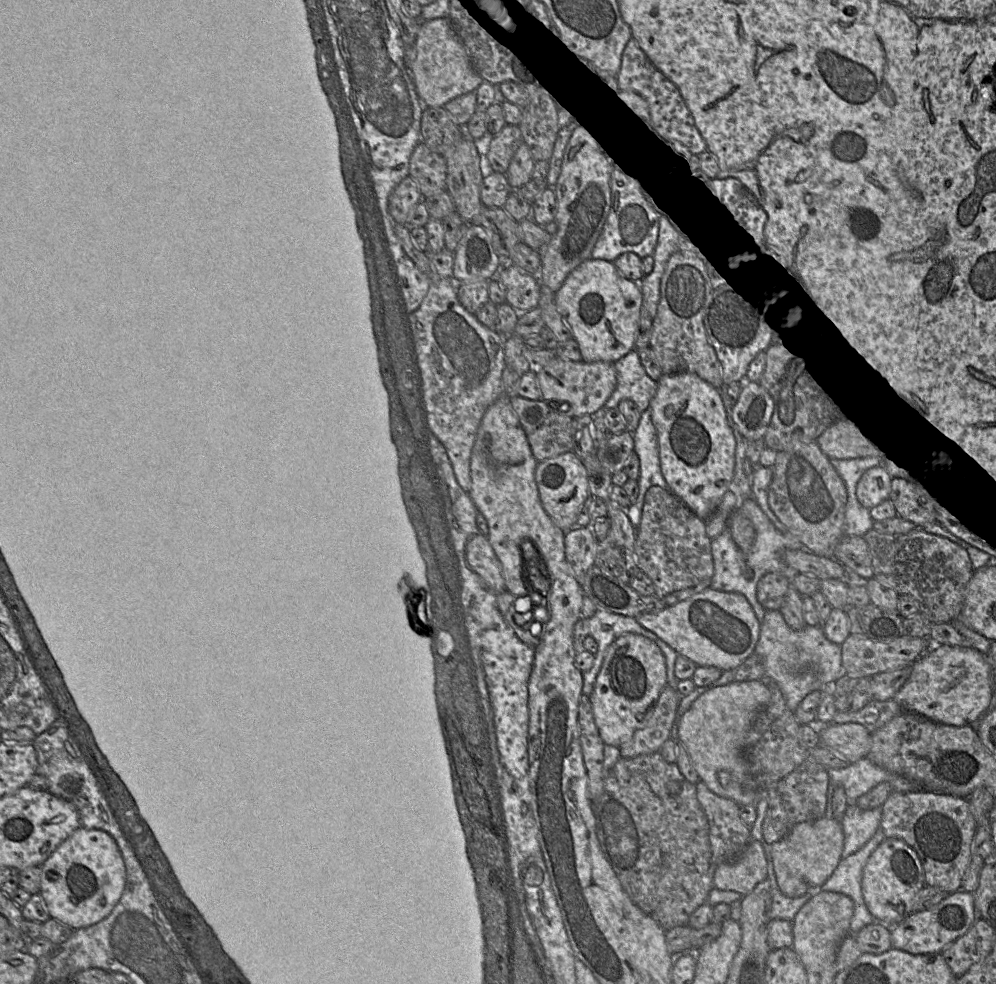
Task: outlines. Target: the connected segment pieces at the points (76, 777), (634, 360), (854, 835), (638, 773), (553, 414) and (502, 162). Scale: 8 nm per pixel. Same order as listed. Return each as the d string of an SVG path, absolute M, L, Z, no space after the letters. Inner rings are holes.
M56 720L46 731L44 731L43 733L39 734L36 736L36 738L34 739L33 741L33 746L36 750L36 753L37 753L37 759L38 759L38 767L37 767L37 773L44 776L48 782L48 791L69 802L70 804L72 804L74 806L74 808L76 809L78 815L79 815L79 820L80 820L80 825L83 827L83 828L86 828L86 829L100 829L100 830L103 830L105 831L107 834L109 834L116 842L120 852L121 852L121 855L122 855L122 858L123 858L123 861L124 863L127 863L126 861L126 858L125 858L125 854L123 852L123 849L121 848L121 846L125 846L127 847L128 851L130 852L131 854L131 857L132 858L135 858L132 851L130 850L130 848L128 847L128 845L126 844L124 838L122 837L120 831L118 830L113 818L112 818L112 814L110 813L110 810L108 809L108 805L106 804L106 801L104 800L104 798L102 797L102 794L100 793L100 791L98 790L97 786L96 786L96 782L92 776L92 774L90 773L90 771L88 770L85 762L83 761L83 759L81 758L81 755L80 755L80 752L76 746L76 744L74 743L74 741L69 737L68 735L68 732L65 728L65 725L60 721L60 720Z
M632 350L614 362L614 367L617 372L617 386L603 408L617 408L622 400L631 400L641 413L649 409L658 383L646 373L637 351Z
M851 803L841 818L844 833L842 858L848 857L861 848L876 834L881 822L881 807L862 809Z
M660 751L632 758L620 756L606 773L603 791L592 804L600 849L631 901L665 931L688 925L690 915L707 903L717 867L712 857L709 822L697 799L696 784L683 776L676 761L665 761Z
M519 396L509 399L526 433L532 454L538 462L572 451L573 418L561 413L543 400L529 400Z
M506 124L497 135L486 133L474 143L483 158L486 158L486 168L506 174L516 151L524 142L519 126Z

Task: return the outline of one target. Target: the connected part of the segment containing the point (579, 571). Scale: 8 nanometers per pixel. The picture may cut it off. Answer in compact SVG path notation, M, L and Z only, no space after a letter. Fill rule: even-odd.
M574 525L565 532L565 558L575 578L583 577L594 566L597 543L589 527Z

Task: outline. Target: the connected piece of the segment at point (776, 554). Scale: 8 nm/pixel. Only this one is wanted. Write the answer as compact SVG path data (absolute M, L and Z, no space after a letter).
M747 498L742 503L739 500L739 509L753 523L755 541L748 552L743 552L738 548L727 530L711 539L714 574L710 587L713 590L736 592L744 595L751 604L758 621L762 624L766 609L757 600L757 583L763 575L771 572L784 574L791 579L794 576L794 571L783 561L782 552L786 548L802 548L802 544L797 539L793 539L790 534L782 534L777 530L753 498Z

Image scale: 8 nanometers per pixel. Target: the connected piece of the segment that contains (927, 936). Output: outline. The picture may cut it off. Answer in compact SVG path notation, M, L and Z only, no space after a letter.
M966 891L951 893L937 906L911 913L902 922L894 925L890 929L892 948L913 955L941 953L958 938L964 936L977 919L973 894Z

